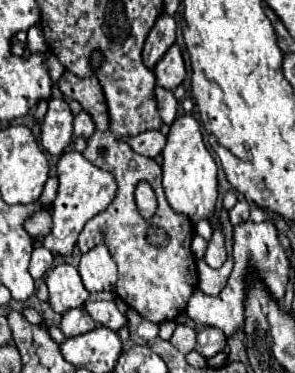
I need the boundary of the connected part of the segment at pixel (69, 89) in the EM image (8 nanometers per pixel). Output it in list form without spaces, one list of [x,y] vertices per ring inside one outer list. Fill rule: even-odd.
[[[64,72],[64,76],[58,82],[58,88],[66,98],[78,100],[82,104],[82,108],[92,114],[98,130],[106,132],[110,128],[108,106],[106,106],[106,98],[102,94],[102,86],[100,86],[98,78],[94,78],[94,76],[78,78],[72,72]]]

